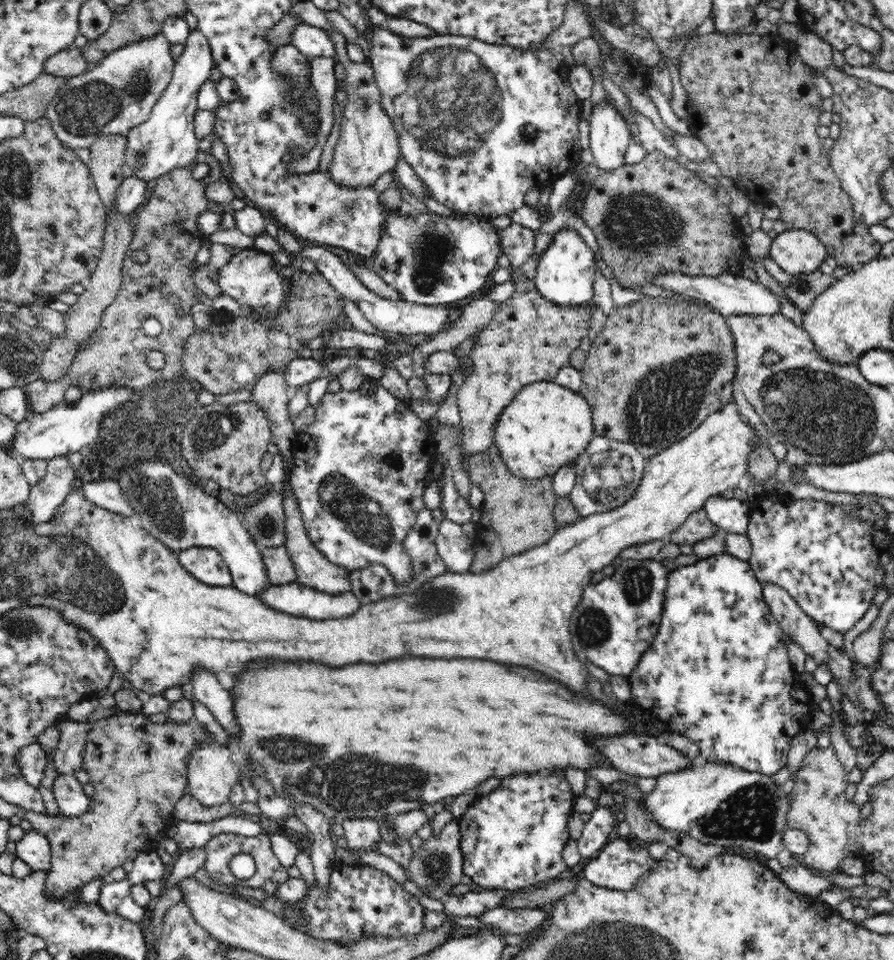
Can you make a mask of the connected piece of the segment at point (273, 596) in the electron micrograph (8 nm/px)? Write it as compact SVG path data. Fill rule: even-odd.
M298 580L288 584L271 585L257 596L268 607L274 608L276 611L287 612L290 616L298 616L316 621L350 617L356 615L361 606L360 599L352 591L333 595L332 593L316 590L313 587L307 587Z

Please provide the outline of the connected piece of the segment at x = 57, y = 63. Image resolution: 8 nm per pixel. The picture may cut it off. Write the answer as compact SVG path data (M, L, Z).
M72 44L68 48L58 51L54 56L50 56L44 62L43 72L62 78L70 78L84 74L90 66L84 61L82 48Z

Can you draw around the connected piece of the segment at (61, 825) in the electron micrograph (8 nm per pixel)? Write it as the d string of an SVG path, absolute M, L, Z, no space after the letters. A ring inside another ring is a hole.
M120 712L93 722L82 756L83 768L95 788L88 812L76 818L61 814L52 817L34 812L26 812L25 815L33 829L50 841L52 848L52 860L47 870L46 895L50 899L62 900L90 881L99 877L106 878L114 868L123 867L127 860L136 859L140 852L146 852L150 848L156 850L158 844L154 840L160 840L162 834L167 832L173 823L174 807L186 792L189 752L207 739L205 727L194 719L182 724L171 720L158 724L150 722L149 717L142 714Z

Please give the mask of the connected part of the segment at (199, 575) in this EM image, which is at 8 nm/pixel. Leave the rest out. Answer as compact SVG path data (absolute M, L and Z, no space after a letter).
M192 547L177 552L178 561L184 569L200 582L215 587L231 586L233 579L221 554L213 548Z

